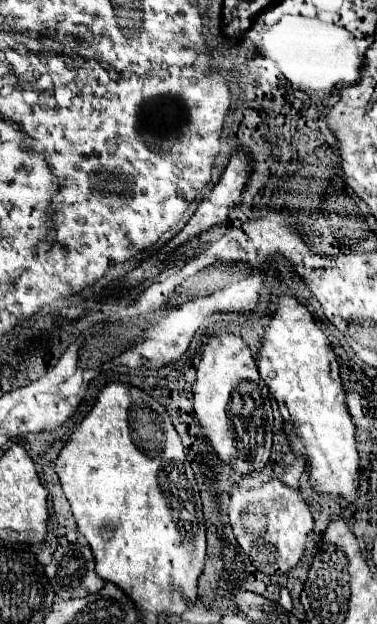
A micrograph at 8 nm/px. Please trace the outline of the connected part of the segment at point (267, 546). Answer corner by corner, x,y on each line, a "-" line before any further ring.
271,479
257,489
233,489
229,521
241,549
265,575
285,575
293,569
301,561
307,535
313,529
313,513
299,489
279,479

